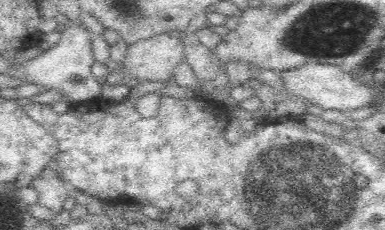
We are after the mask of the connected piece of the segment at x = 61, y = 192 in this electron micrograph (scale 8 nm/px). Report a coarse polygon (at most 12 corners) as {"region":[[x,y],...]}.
{"region":[[50,164],[33,179],[37,203],[61,211],[69,189]]}

